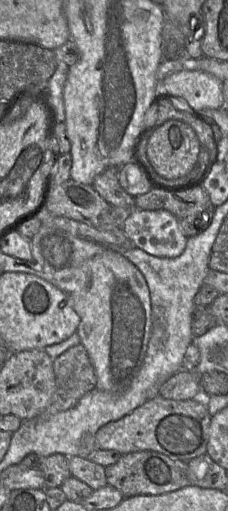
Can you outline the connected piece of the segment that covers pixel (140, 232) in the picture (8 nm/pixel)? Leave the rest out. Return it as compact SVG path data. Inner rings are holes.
M135 207L124 220L123 231L136 247L155 257L178 257L187 243L176 219L166 210Z

